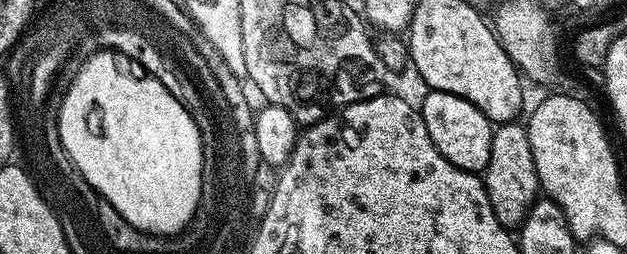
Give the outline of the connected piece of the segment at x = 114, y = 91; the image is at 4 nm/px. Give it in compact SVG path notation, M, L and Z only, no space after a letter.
M108 50L100 51L100 58L91 59L88 67L71 76L71 83L60 100L58 122L61 143L78 173L130 225L149 235L176 237L196 218L203 177L199 122L159 80L129 73L122 69L118 59L108 58Z

